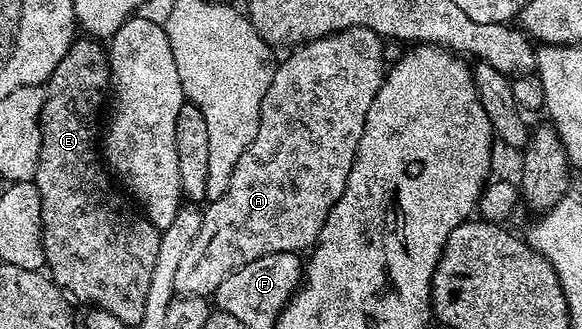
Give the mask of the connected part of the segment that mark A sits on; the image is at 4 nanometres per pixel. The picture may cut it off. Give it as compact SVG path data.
M350 27L296 46L290 52L292 55L276 66L273 81L261 101L257 137L253 137L237 165L233 165L229 189L206 204L201 229L197 229L189 249L185 249L177 264L177 274L173 277L176 296L214 296L225 277L237 273L249 261L257 261L257 257L282 251L303 253L314 247L333 205L337 205L345 189L345 181L349 181L357 145L361 145L361 133L365 133L369 105L373 105L373 97L377 97L377 89L383 84L383 46L384 40L373 29Z

